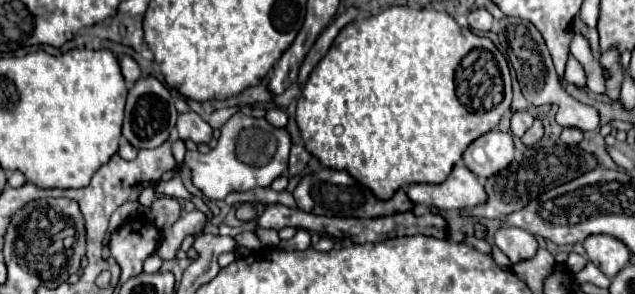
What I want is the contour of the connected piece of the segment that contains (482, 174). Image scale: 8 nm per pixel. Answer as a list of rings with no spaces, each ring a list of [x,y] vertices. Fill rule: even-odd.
[[[491,130],[479,136],[463,154],[465,166],[479,178],[489,178],[513,162],[515,144],[511,134]]]

